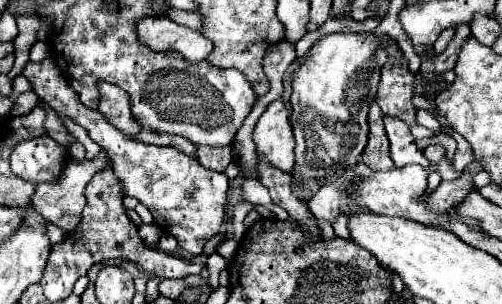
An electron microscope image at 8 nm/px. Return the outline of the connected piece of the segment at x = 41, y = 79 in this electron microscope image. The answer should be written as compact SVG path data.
M44 59L42 63L30 61L24 67L22 75L32 83L36 95L42 101L46 101L60 115L68 115L76 123L80 123L90 133L90 137L114 157L112 171L114 177L120 181L124 195L134 197L142 205L146 205L154 217L154 223L160 225L166 233L174 235L180 247L184 247L192 255L200 255L204 245L214 235L218 235L224 219L224 205L228 193L226 173L204 169L194 157L188 157L178 149L146 145L122 135L118 129L114 129L114 125L108 123L108 119L102 117L100 111L80 103L78 93L62 77L54 59Z

